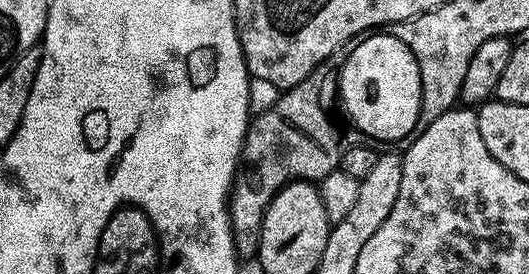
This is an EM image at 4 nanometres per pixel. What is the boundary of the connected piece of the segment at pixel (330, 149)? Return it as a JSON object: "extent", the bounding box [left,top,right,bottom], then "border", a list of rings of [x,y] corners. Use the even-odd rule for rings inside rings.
{"extent":[229,50,352,256],"border":[[[345,50],[332,53],[312,74],[304,77],[300,85],[283,90],[278,96],[278,106],[253,116],[250,129],[246,133],[244,162],[241,164],[240,174],[234,180],[229,198],[230,221],[234,224],[234,242],[238,244],[239,256],[257,256],[264,213],[281,187],[295,181],[320,181],[328,173],[339,170],[344,153],[352,143],[351,128],[344,118],[344,108],[338,94],[338,72],[346,57]]]}

